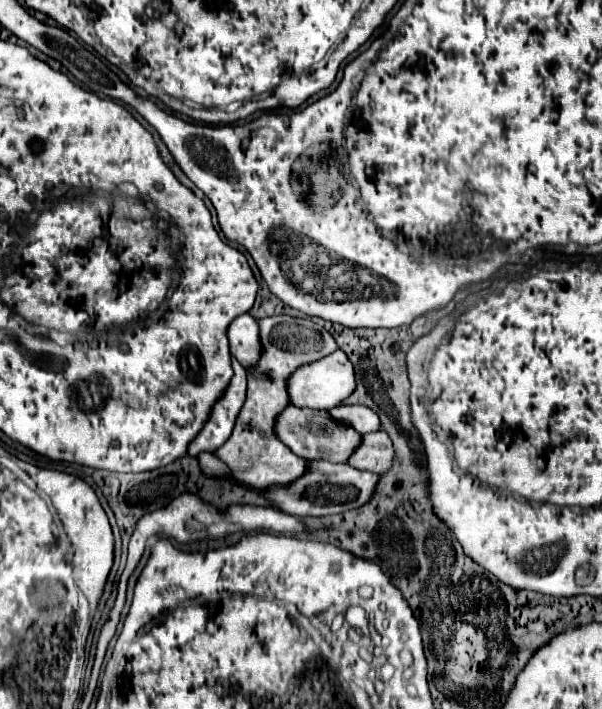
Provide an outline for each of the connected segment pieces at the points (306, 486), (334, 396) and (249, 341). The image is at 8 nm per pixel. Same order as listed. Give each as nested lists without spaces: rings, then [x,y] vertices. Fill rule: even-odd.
[[[311,461],[309,471],[293,481],[289,487],[275,487],[265,491],[265,495],[281,509],[283,513],[295,515],[295,517],[321,517],[331,513],[345,513],[363,507],[371,493],[375,493],[375,485],[379,483],[379,475],[371,471],[355,469],[347,463],[329,463],[329,461]]]
[[[335,351],[315,363],[303,365],[289,377],[289,397],[295,407],[309,407],[309,409],[323,409],[329,411],[345,401],[355,391],[355,367],[351,365],[347,353]]]
[[[241,315],[229,325],[229,343],[233,357],[245,367],[253,369],[259,363],[263,345],[259,341],[259,323],[251,315]]]

